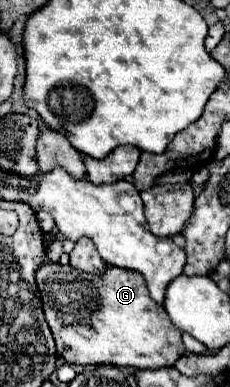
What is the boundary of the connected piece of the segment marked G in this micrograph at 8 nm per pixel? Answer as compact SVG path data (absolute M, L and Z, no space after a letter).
M45 263L37 271L37 285L41 291L45 319L55 337L57 355L67 363L163 369L173 367L175 361L185 353L181 331L171 325L165 309L149 297L145 277L141 277L141 273L137 271L107 267L101 275L89 275L73 269L71 265Z

